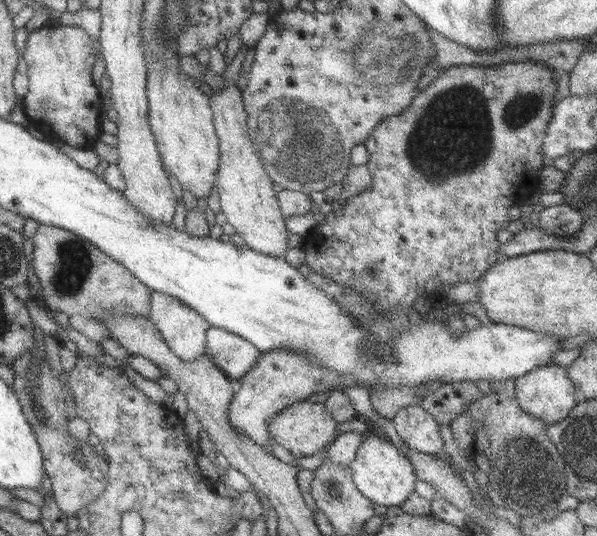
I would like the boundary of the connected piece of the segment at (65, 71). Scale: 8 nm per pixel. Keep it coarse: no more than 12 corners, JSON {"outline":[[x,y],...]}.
{"outline":[[29,33],[21,104],[47,138],[94,149],[105,108],[88,33]]}

